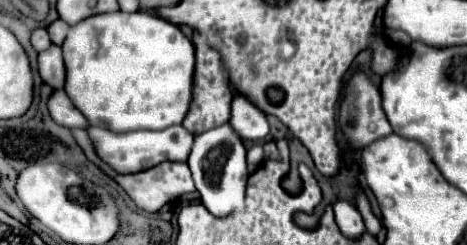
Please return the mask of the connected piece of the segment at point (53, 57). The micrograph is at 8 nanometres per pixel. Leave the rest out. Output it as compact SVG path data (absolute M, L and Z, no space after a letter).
M51 45L43 53L37 55L37 69L41 79L51 85L53 89L63 89L65 81L65 67L63 67L63 57L61 57L61 47Z

